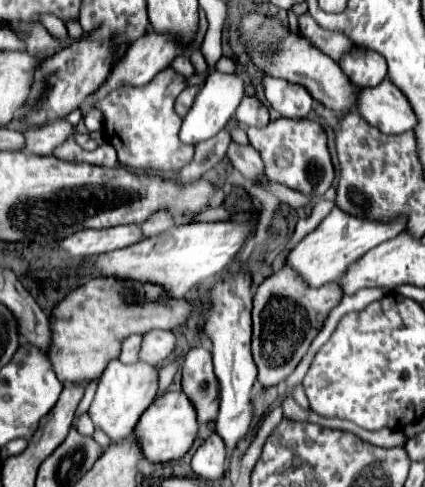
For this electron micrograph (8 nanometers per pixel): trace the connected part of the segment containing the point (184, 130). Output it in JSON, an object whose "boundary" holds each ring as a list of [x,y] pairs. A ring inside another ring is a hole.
{"boundary":[[[214,71],[214,73],[206,79],[204,87],[200,89],[200,93],[198,93],[196,99],[194,99],[194,105],[190,107],[188,115],[184,117],[182,127],[180,127],[180,139],[182,139],[184,143],[194,145],[194,143],[200,143],[200,141],[204,141],[204,139],[214,137],[214,135],[230,121],[230,117],[234,115],[234,111],[236,111],[236,107],[240,105],[242,97],[244,97],[244,81],[242,81],[242,77]]]}

